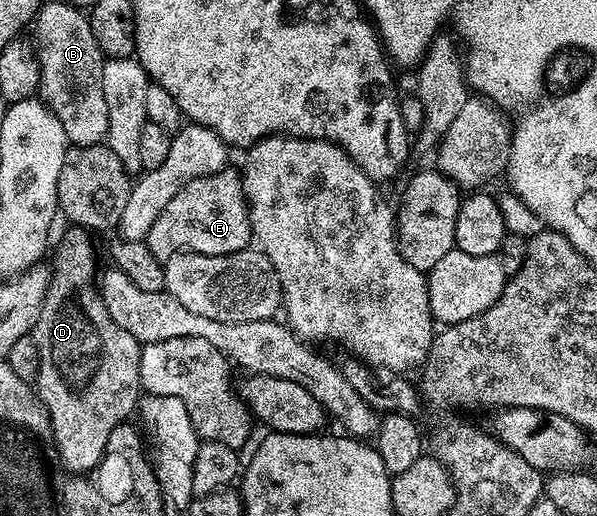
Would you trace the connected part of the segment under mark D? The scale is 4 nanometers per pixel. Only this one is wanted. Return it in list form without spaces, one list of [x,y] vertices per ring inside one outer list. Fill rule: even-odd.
[[[69,227],[69,230],[62,235],[61,242],[58,243],[57,250],[53,253],[53,261],[51,260],[51,276],[47,287],[47,295],[43,299],[43,307],[39,311],[31,334],[39,347],[39,355],[41,356],[39,359],[39,375],[35,382],[35,392],[41,404],[49,412],[49,426],[53,432],[56,456],[59,458],[60,464],[62,466],[65,464],[70,469],[68,472],[73,475],[88,474],[89,470],[94,469],[100,463],[102,455],[105,454],[107,439],[111,439],[111,431],[115,431],[115,427],[126,424],[132,418],[129,417],[132,413],[134,416],[135,410],[139,405],[139,398],[143,393],[141,388],[141,351],[143,346],[140,341],[135,339],[135,335],[123,331],[123,327],[119,327],[119,323],[115,323],[115,319],[111,319],[107,307],[101,301],[101,294],[95,284],[99,277],[97,253],[93,250],[93,241],[89,237],[92,237],[90,230],[80,227]]]

